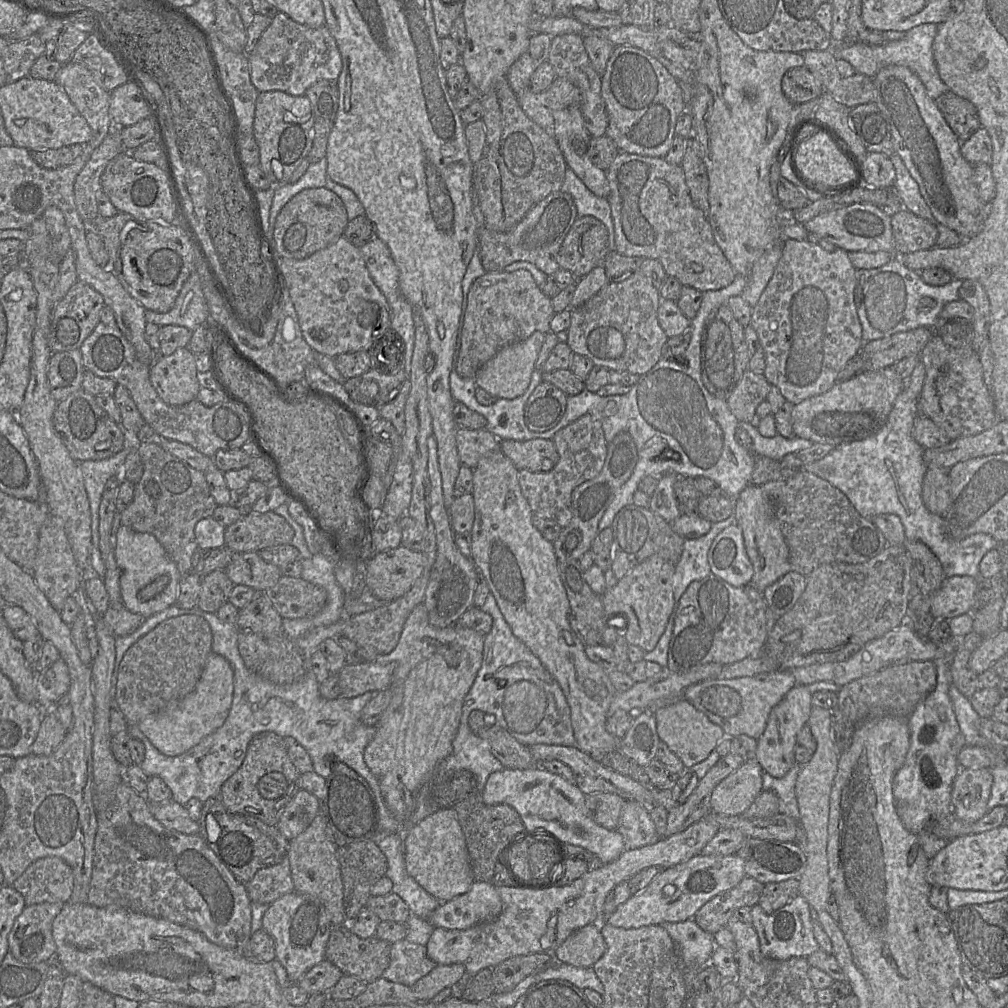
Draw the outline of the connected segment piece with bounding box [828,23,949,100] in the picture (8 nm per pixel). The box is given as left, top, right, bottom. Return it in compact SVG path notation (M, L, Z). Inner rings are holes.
M924 23L906 31L900 40L886 42L882 45L869 45L861 42L837 42L831 48L836 59L849 62L857 73L874 77L882 68L889 65L902 65L911 69L922 81L927 94L933 100L945 93L949 88L942 81L933 56L933 41L938 26Z

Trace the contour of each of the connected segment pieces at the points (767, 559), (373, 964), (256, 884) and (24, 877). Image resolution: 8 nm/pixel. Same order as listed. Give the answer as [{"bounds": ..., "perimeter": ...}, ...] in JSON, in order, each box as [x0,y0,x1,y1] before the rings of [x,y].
[{"bounds":[734,485,792,593],"perimeter":[[[748,485],[735,500],[734,513],[743,533],[746,553],[754,569],[751,586],[763,593],[768,586],[792,571],[789,548],[777,520],[772,500],[761,486]]]},{"bounds":[325,923,391,984],"perimeter":[[[345,923],[331,928],[325,947],[325,958],[337,966],[343,975],[353,976],[366,984],[381,978],[382,973],[390,962],[391,944],[377,938],[375,935],[369,938],[360,938]]]},{"bounds":[245,855,295,905],"perimeter":[[[287,855],[280,863],[258,870],[245,886],[251,902],[267,905],[295,891]]]},{"bounds":[12,856,73,906],"perimeter":[[[53,856],[34,861],[12,884],[23,896],[26,906],[44,902],[67,903],[73,886],[71,867],[63,859]]]}]

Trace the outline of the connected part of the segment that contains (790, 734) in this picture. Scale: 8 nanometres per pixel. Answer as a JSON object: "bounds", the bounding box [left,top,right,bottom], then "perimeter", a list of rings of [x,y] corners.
{"bounds":[755,685,812,778],"perimeter":[[[796,685],[771,710],[763,734],[757,739],[755,759],[763,770],[775,778],[782,778],[795,764],[797,735],[807,725],[812,710],[812,693],[808,686]]]}

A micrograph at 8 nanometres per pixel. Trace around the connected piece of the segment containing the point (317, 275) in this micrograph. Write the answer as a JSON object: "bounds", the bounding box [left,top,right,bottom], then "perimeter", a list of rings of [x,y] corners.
{"bounds":[278,236,391,358],"perimeter":[[[344,236],[305,259],[278,257],[278,264],[293,302],[302,335],[313,350],[332,358],[343,353],[368,351],[381,336],[391,330],[391,310],[388,302],[370,277],[360,249]]]}

